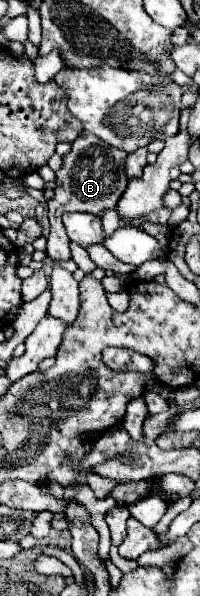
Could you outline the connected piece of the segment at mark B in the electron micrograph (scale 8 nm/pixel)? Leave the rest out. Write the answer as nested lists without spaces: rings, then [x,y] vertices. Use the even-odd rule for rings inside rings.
[[[81,132],[73,142],[69,154],[63,156],[63,168],[57,172],[57,188],[53,200],[47,202],[47,216],[49,216],[49,236],[47,236],[47,254],[51,260],[65,262],[71,260],[70,240],[62,223],[61,214],[65,212],[99,212],[107,208],[115,208],[121,194],[127,188],[127,176],[123,172],[123,158],[127,154],[119,152],[105,144],[91,132]]]

